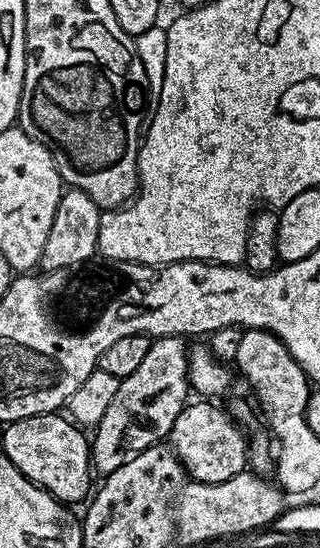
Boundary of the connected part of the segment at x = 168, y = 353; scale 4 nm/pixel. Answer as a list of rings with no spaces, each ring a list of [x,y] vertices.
[[[179,335],[153,338],[146,349],[146,358],[138,364],[138,369],[120,380],[114,399],[94,426],[96,436],[93,434],[90,439],[92,469],[97,476],[114,473],[114,469],[126,465],[126,461],[134,461],[138,453],[163,444],[171,436],[178,413],[182,413],[190,399],[190,347],[184,343],[187,342]]]

